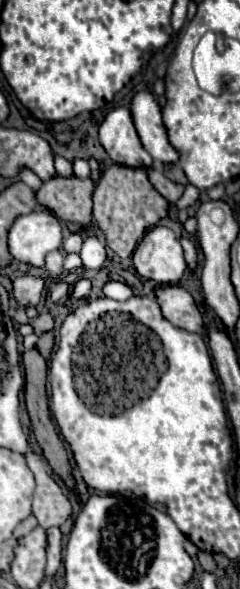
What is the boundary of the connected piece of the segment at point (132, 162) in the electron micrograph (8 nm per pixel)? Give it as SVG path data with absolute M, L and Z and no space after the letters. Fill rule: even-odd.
M116 107L104 117L100 125L100 143L114 163L138 169L152 167L152 157L140 143L128 107Z

